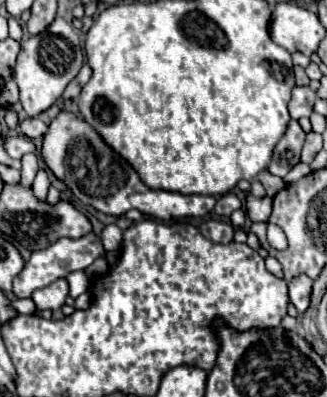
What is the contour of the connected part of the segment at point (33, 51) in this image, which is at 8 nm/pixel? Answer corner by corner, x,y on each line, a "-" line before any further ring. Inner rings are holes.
56,18
46,32
30,36
20,42
20,54
16,60
16,82
20,88
20,104
28,116
38,116
48,110
64,92
64,88
76,78
84,64
84,52
74,26
64,18

